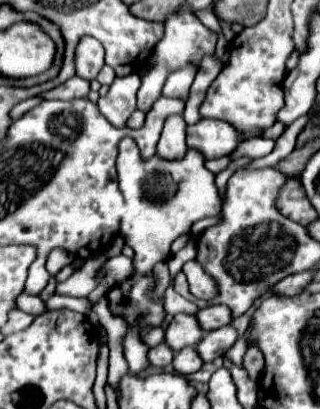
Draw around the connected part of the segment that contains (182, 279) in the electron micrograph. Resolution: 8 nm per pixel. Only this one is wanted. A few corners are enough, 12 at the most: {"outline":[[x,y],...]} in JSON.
{"outline":[[183,271],[176,275],[174,290],[186,300],[198,302],[190,294],[188,282]]}

